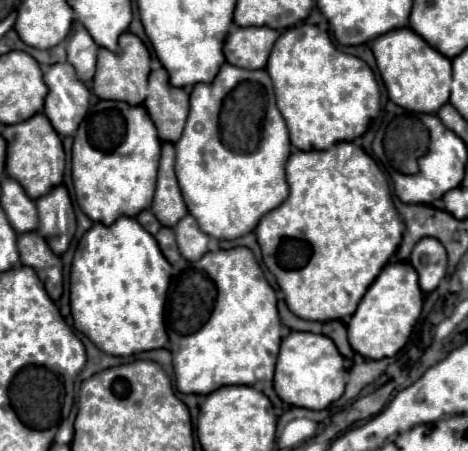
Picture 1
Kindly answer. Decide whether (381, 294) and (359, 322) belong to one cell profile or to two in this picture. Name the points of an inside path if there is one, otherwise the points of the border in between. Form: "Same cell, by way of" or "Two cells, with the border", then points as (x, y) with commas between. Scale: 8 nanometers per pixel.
Same cell, by way of (364, 326)

